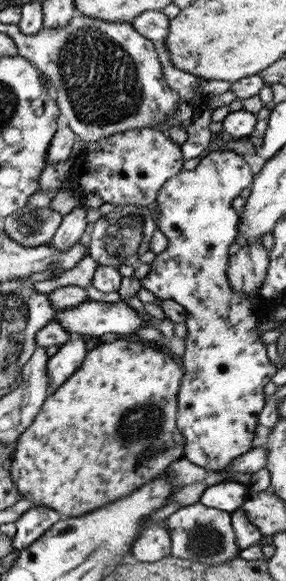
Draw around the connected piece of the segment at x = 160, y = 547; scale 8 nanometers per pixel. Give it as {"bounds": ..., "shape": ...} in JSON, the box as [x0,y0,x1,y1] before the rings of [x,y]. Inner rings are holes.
{"bounds":[130,524,171,562],"shape":[[[161,524],[143,528],[130,551],[139,562],[157,562],[170,555],[171,535]]]}

